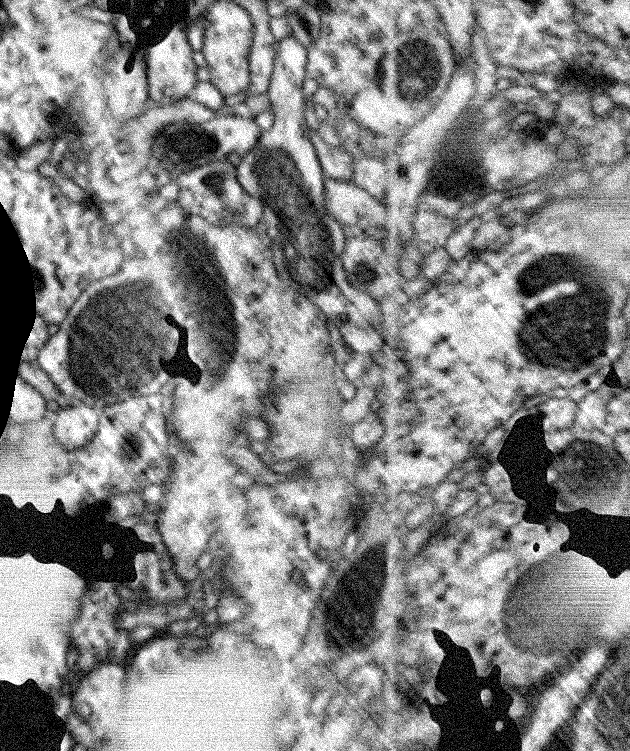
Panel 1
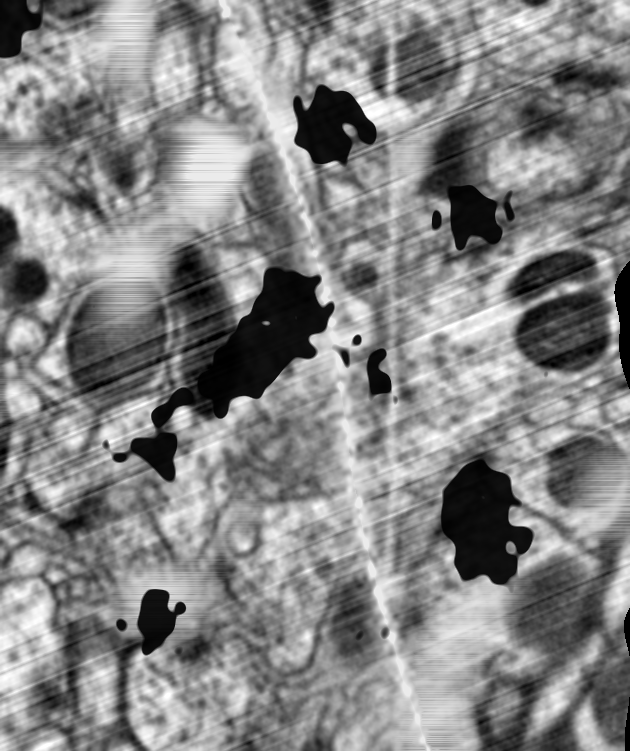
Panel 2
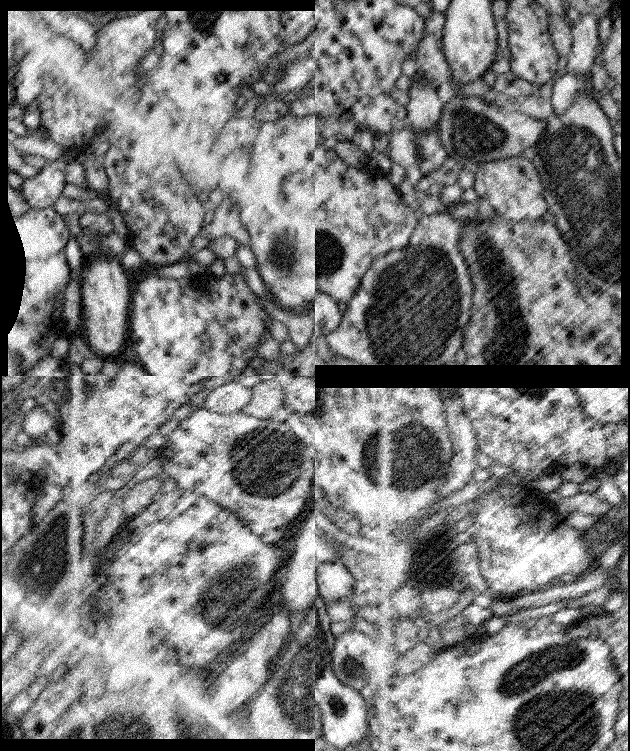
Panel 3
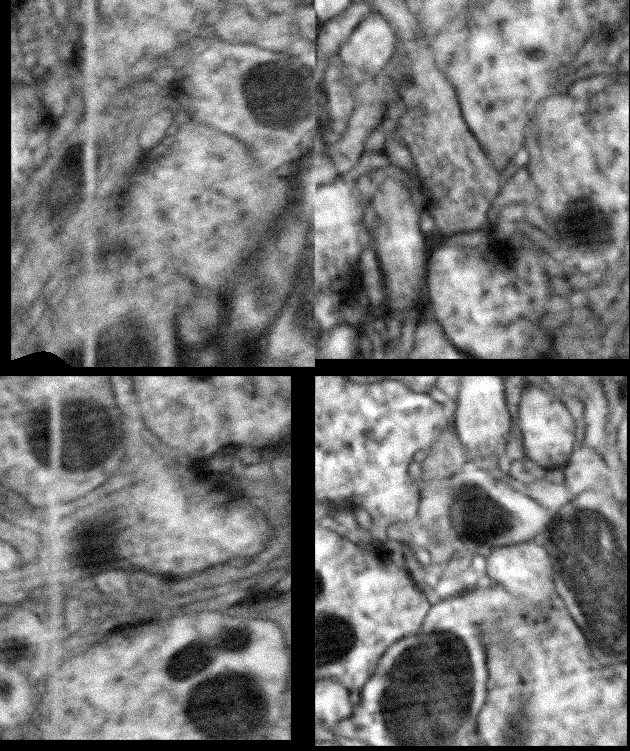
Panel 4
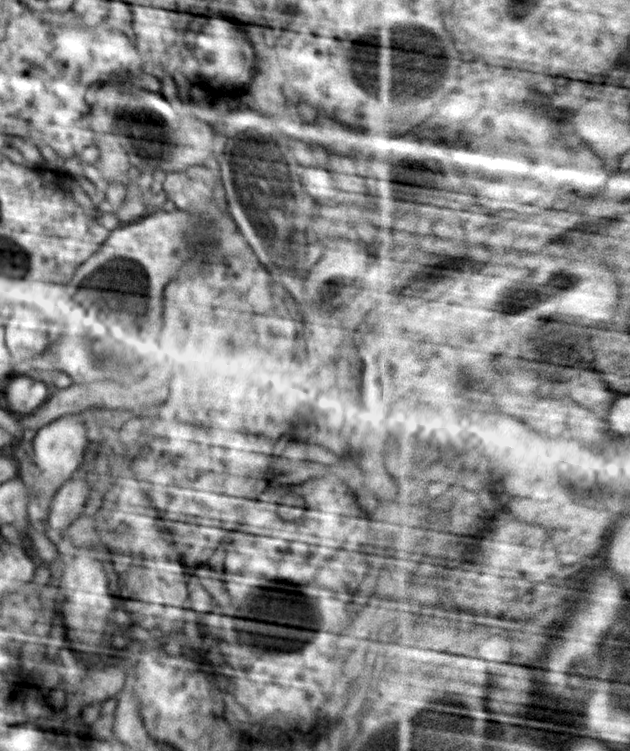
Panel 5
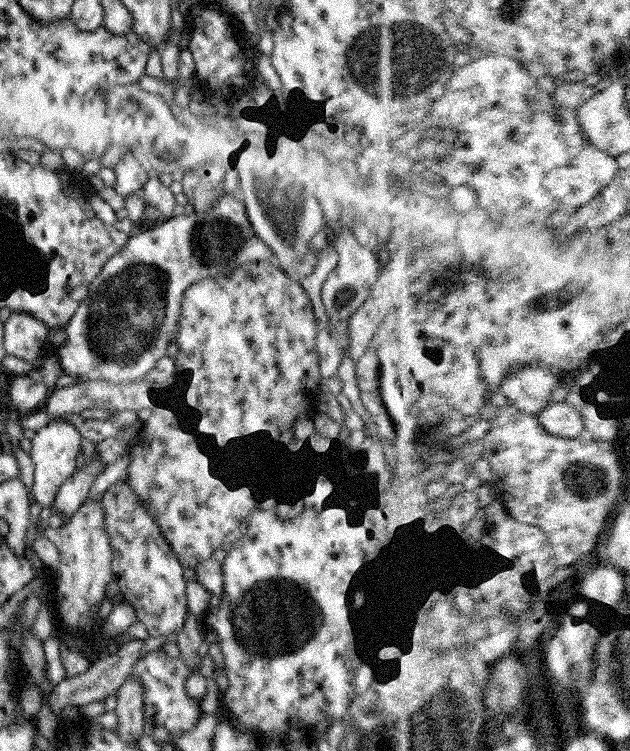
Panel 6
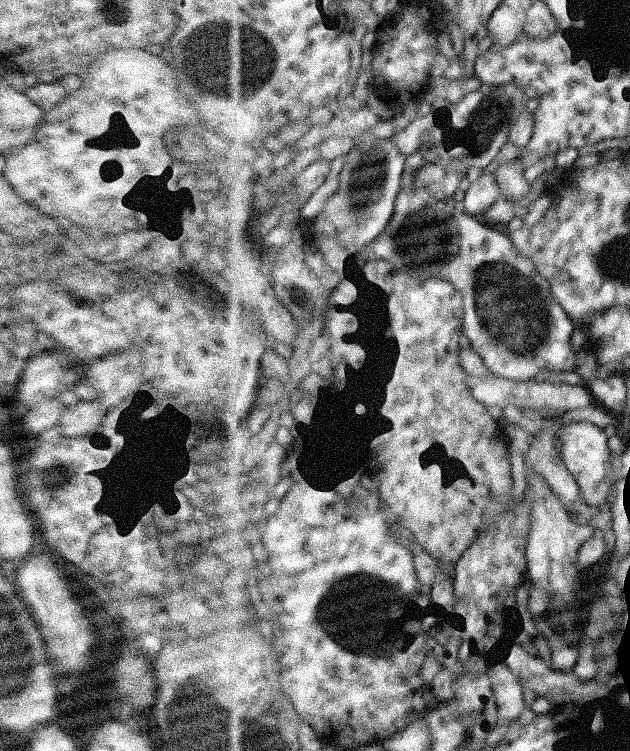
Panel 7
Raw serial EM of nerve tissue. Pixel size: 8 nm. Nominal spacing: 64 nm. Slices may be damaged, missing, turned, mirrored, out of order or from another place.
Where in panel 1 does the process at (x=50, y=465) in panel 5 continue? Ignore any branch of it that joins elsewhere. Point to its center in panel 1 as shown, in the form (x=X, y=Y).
(x=75, y=427)

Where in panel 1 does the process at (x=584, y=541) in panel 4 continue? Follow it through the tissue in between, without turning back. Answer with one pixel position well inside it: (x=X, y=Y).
(x=308, y=244)

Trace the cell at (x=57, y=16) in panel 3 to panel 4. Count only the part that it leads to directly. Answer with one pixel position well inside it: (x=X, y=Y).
(x=461, y=184)

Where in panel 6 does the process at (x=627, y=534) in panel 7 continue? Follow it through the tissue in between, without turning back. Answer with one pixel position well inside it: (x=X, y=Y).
(x=9, y=502)

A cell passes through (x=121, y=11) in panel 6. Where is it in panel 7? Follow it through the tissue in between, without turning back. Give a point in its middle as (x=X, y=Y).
(x=506, y=24)

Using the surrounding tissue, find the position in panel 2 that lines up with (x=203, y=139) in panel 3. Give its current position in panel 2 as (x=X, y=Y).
(x=208, y=516)

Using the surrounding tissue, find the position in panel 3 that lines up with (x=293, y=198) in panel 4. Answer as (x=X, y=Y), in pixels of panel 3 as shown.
(x=278, y=565)

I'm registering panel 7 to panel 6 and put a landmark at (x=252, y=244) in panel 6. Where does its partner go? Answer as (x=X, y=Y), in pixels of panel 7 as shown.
(x=386, y=242)

